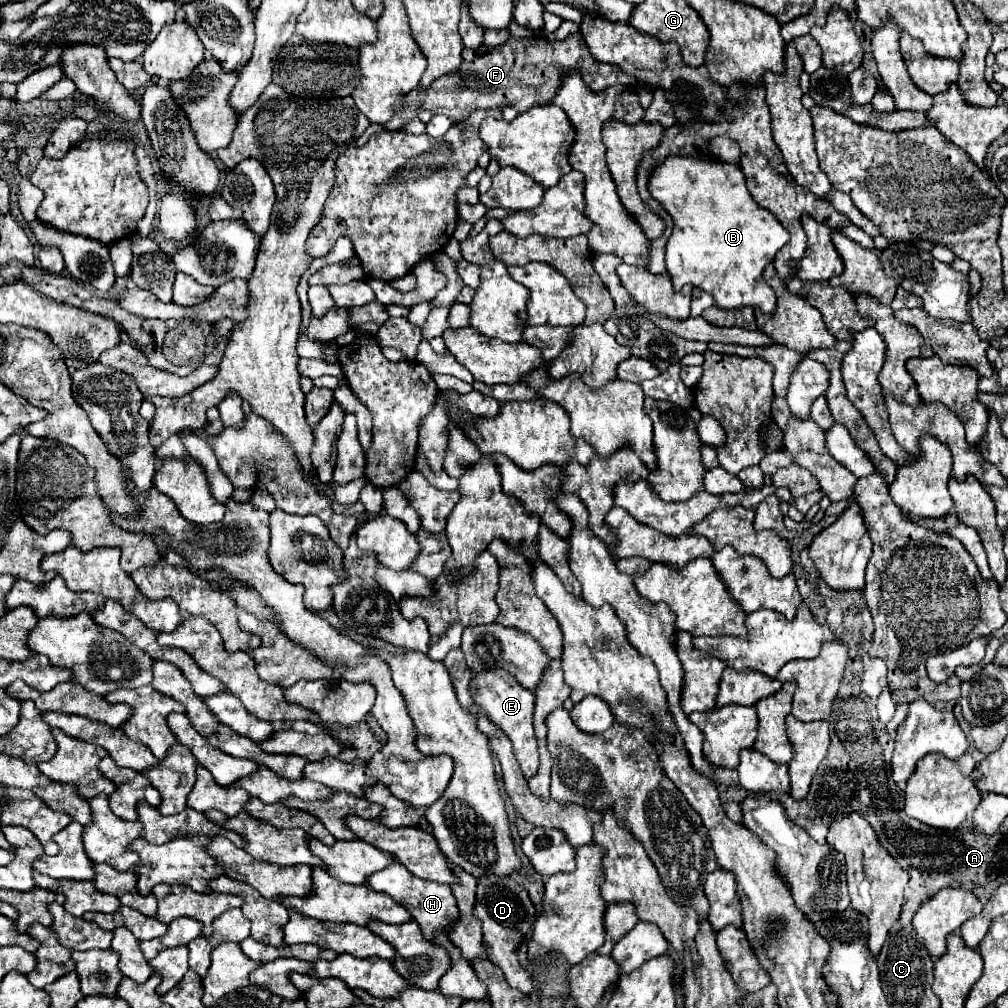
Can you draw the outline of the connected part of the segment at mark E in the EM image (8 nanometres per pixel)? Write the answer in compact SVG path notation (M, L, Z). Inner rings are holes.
M487 670L479 672L473 678L473 686L477 688L475 700L487 712L487 716L509 736L515 748L515 756L521 764L525 778L531 778L539 768L539 752L537 752L537 738L533 730L533 712L535 712L535 694L523 688L513 674L507 670Z

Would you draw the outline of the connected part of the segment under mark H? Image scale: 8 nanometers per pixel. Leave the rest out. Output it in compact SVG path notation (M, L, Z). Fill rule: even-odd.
M393 862L389 868L373 874L369 878L369 886L377 892L391 894L395 900L399 900L411 912L413 920L421 926L425 938L429 938L429 940L433 940L437 934L447 934L449 928L455 922L459 922L459 908L457 908L457 900L455 900L451 888L445 884L435 884L435 882L413 876L399 862Z

